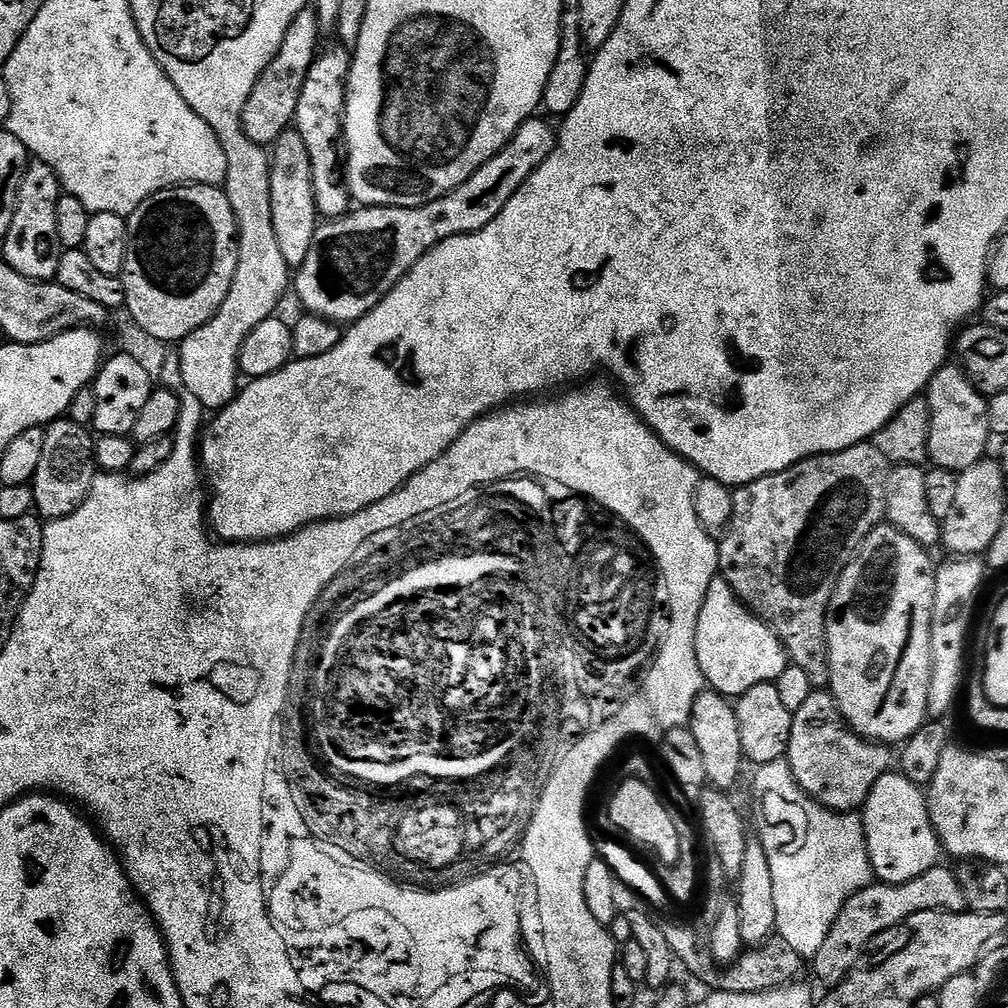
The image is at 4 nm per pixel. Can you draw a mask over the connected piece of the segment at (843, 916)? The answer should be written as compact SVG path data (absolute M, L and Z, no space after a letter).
M937 866L926 870L924 874L919 874L918 878L901 884L885 884L873 882L860 892L856 892L842 906L834 926L830 926L830 934L826 934L826 942L818 949L818 954L811 957L810 970L827 986L841 984L847 976L854 970L857 962L864 957L870 945L879 938L883 932L890 930L894 925L901 924L907 916L912 916L916 912L963 912L968 908L966 894L955 871L951 867Z

